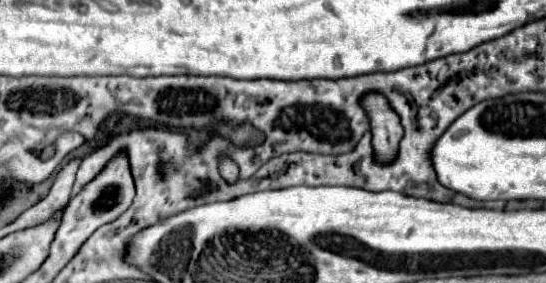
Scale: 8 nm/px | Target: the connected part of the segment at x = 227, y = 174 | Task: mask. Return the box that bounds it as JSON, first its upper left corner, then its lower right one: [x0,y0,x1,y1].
[219,159,239,183]

